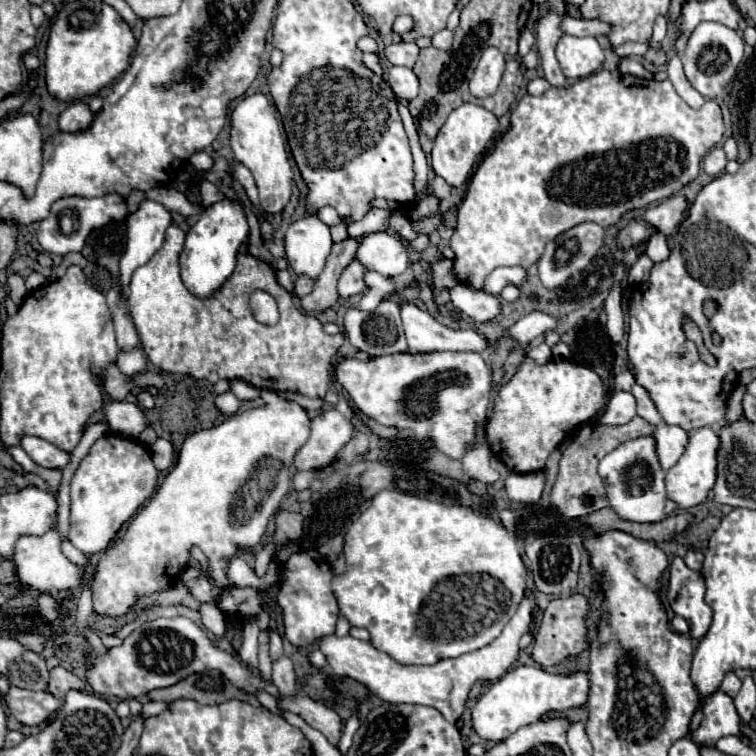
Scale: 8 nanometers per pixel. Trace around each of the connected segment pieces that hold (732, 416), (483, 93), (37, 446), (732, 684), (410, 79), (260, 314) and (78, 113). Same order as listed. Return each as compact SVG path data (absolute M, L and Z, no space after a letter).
M738 385L734 389L734 393L730 395L728 409L726 409L726 415L724 415L724 425L732 425L732 423L744 419L744 409L742 409L742 397L744 397L744 393L746 393L746 387Z
M488 47L482 53L470 79L470 93L478 99L494 95L504 73L504 65L506 65L504 55L496 47Z
M24 435L20 439L20 447L28 453L28 457L36 465L46 467L46 469L62 469L70 461L70 453L58 451L58 447L54 447L52 443L46 443L44 439L34 437L34 435Z
M730 673L730 675L726 675L726 677L724 677L724 681L722 681L722 687L720 687L720 689L722 689L728 697L732 697L732 699L734 699L734 697L738 695L738 691L740 691L740 685L742 685L742 681L740 681L734 673Z
M390 67L388 69L388 85L396 93L398 99L414 99L418 95L418 77L408 67Z
M254 291L252 293L250 309L252 309L254 317L264 325L274 325L280 317L276 301L270 295L266 295L266 291Z
M74 101L60 113L58 123L60 123L60 131L74 133L74 131L86 129L92 123L92 119L94 119L94 113L90 111L88 103Z

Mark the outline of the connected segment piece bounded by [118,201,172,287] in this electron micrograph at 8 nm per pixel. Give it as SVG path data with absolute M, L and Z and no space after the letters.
M144 201L140 209L128 217L128 241L126 251L120 259L118 275L122 287L128 287L134 269L148 263L154 251L162 247L164 233L170 223L170 211L156 201Z

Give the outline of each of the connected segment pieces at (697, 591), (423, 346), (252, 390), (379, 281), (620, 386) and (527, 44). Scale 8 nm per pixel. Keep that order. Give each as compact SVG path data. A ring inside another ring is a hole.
M680 557L670 563L670 585L668 601L670 609L684 617L690 625L690 637L702 639L712 623L712 609L704 601L706 585L700 573L688 569Z
M414 303L400 307L402 325L412 353L432 351L482 351L488 341L474 329L450 329Z
M232 379L230 381L230 391L240 399L240 401L252 401L260 397L260 389L242 381L242 379Z
M366 271L364 273L364 281L366 281L368 291L360 299L360 305L358 305L360 311L374 311L380 305L382 297L386 297L386 295L390 295L390 293L396 291L396 287L394 287L394 283L392 283L390 277L378 275L374 271Z
M624 371L614 377L614 391L628 391L636 383L632 371Z
M524 29L522 33L520 33L520 45L518 45L518 55L520 57L524 57L532 47L534 47L534 35L532 35L532 31L528 31L528 29Z

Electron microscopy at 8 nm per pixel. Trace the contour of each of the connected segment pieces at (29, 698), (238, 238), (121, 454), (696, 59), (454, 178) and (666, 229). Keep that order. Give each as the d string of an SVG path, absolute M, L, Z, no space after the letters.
M10 685L4 701L10 715L14 715L22 725L40 725L60 707L60 699L48 691L28 691L14 685Z
M224 199L204 209L198 223L190 227L190 231L186 233L186 245L184 251L180 253L182 281L188 287L188 291L200 299L214 297L226 283L226 279L234 273L238 247L246 237L248 237L248 223L244 209L238 203Z
M118 435L100 437L82 459L70 483L70 543L88 555L106 551L116 539L120 527L154 495L156 487L158 469L154 467L150 451L144 445Z
M700 23L686 45L682 55L684 73L692 81L692 85L710 99L718 99L728 95L728 83L736 75L736 65L744 55L744 39L738 31L722 25L722 23Z
M464 103L458 109L454 109L448 115L446 123L440 127L440 131L434 139L434 147L430 151L430 163L432 163L432 169L436 171L436 175L446 179L452 187L464 185L472 173L476 159L480 157L480 153L484 151L486 143L492 139L496 129L498 129L498 119L492 113L484 111L484 107L480 107L480 105Z
M672 195L670 199L662 201L660 205L654 205L650 209L646 209L642 219L648 225L652 225L656 231L664 233L666 239L668 239L674 233L674 229L684 221L688 207L690 207L690 203L688 203L686 197Z

